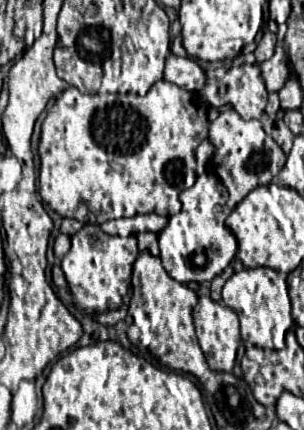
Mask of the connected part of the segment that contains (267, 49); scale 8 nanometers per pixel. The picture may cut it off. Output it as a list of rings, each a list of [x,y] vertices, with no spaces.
[[[265,32],[261,42],[257,44],[257,50],[255,50],[255,58],[257,58],[257,64],[269,60],[275,52],[275,44],[277,44],[277,36],[273,32]]]

